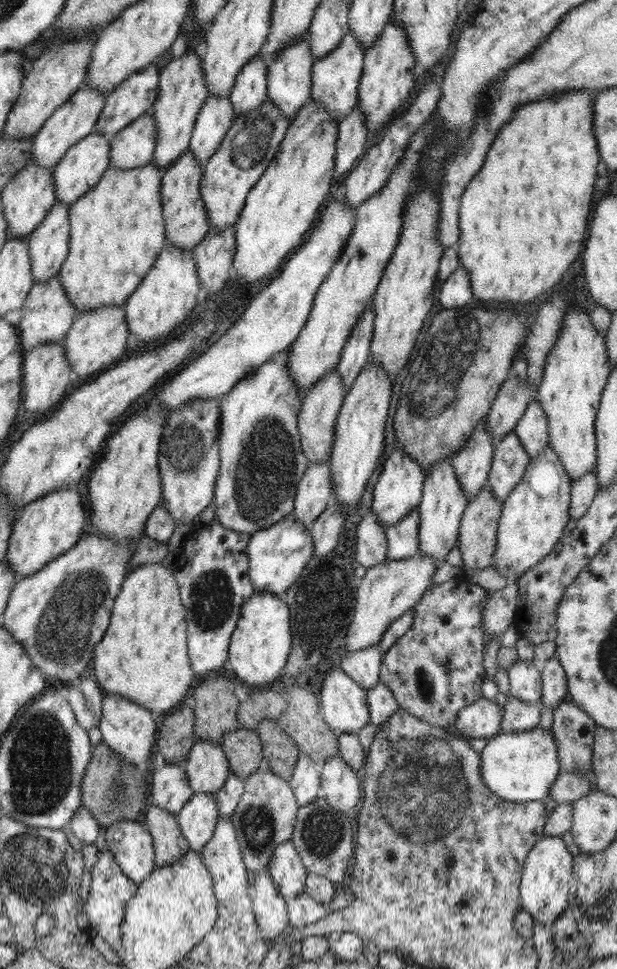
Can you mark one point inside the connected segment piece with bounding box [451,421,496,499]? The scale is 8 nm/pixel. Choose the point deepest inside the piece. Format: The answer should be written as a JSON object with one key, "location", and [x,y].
{"location":[472,463]}

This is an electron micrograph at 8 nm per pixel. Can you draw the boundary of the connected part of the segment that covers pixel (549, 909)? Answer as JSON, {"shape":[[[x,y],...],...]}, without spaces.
{"shape":[[[545,836],[539,840],[529,851],[525,858],[519,897],[521,909],[530,913],[535,924],[552,926],[554,921],[569,906],[568,884],[574,873],[577,861],[566,849],[566,844],[561,836]]]}

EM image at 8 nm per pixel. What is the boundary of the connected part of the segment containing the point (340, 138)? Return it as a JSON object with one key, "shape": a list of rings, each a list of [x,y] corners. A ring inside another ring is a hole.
{"shape":[[[355,106],[351,113],[338,124],[337,147],[334,164],[334,180],[352,171],[360,154],[364,154],[367,128],[364,113]]]}

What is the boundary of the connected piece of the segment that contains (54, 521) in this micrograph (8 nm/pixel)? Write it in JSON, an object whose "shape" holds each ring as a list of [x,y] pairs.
{"shape":[[[77,487],[56,490],[23,506],[12,524],[5,561],[19,581],[34,572],[41,571],[51,560],[72,548],[80,540],[80,532],[86,520],[86,504]]]}

